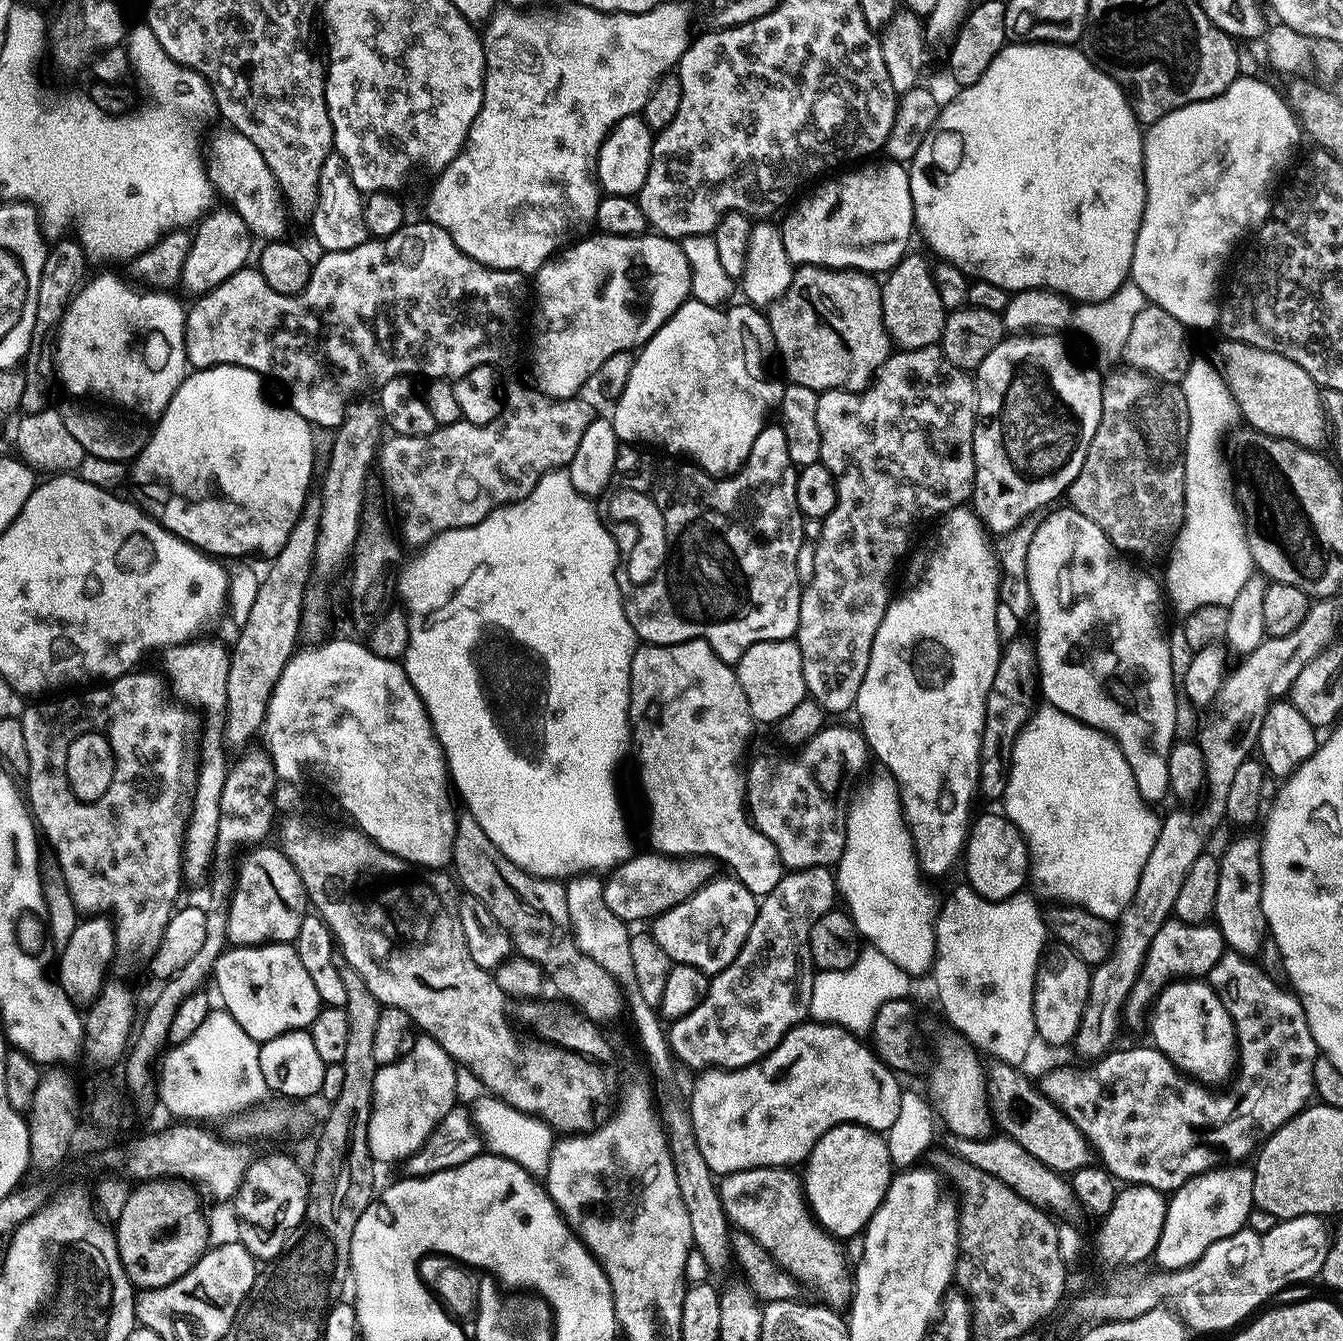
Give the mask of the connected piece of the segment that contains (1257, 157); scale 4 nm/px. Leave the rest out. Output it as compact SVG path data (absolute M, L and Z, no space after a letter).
M1247 74L1241 75L1222 94L1218 94L1209 100L1199 100L1193 104L1182 106L1162 118L1158 122L1147 125L1144 132L1144 181L1146 182L1146 206L1142 214L1142 226L1138 230L1138 238L1134 242L1134 258L1132 259L1131 283L1142 290L1145 301L1150 304L1157 304L1166 314L1170 314L1174 319L1183 324L1185 329L1192 328L1213 328L1218 324L1218 296L1216 300L1216 283L1220 280L1220 271L1224 268L1224 263L1228 260L1228 255L1236 248L1236 243L1243 236L1251 237L1259 230L1272 211L1273 197L1268 197L1268 187L1272 180L1280 176L1280 171L1292 160L1292 155L1296 152L1296 147L1302 141L1302 129L1300 121L1288 106L1287 99L1280 96L1264 80L1255 80Z

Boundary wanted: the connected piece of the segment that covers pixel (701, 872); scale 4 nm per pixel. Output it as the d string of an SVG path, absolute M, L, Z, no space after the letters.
M647 850L639 856L633 854L627 860L616 865L611 869L610 875L604 880L604 901L609 910L618 916L620 920L625 922L633 922L632 920L651 921L653 918L660 916L666 910L670 910L674 906L678 906L686 898L690 898L695 892L709 880L717 875L717 861L710 856L691 856L689 858L669 858L663 854L659 854L654 850Z

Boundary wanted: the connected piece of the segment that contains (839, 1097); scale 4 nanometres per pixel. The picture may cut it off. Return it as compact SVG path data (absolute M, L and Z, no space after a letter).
M805 1022L796 1025L789 1030L778 1042L778 1046L769 1052L763 1060L750 1064L746 1068L735 1070L711 1070L704 1072L696 1080L692 1092L690 1088L690 1107L692 1110L692 1121L694 1122L694 1135L698 1140L698 1147L702 1152L702 1158L706 1160L709 1169L720 1178L729 1176L732 1172L741 1172L751 1168L782 1168L785 1166L800 1166L807 1161L809 1154L814 1150L818 1138L826 1134L834 1126L839 1124L861 1124L872 1132L884 1134L888 1125L896 1120L898 1107L898 1087L896 1088L897 1073L893 1072L871 1047L864 1045L865 1041L852 1032L839 1028L837 1024L822 1024L819 1022Z

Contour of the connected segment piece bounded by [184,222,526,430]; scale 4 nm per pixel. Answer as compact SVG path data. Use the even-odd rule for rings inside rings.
M406 222L394 234L380 238L369 238L363 244L341 252L324 252L321 260L313 263L312 276L308 284L297 296L278 294L267 285L263 274L255 267L246 266L241 272L236 272L226 282L222 282L214 290L203 293L193 308L189 307L184 322L184 345L188 355L189 365L193 369L213 368L219 364L233 364L259 372L261 377L273 376L280 384L288 387L290 405L302 418L309 421L317 429L329 428L335 430L344 421L346 402L357 395L359 388L367 384L379 386L395 376L411 377L417 372L423 378L455 378L474 370L474 366L490 364L500 366L503 360L508 360L516 352L516 343L520 340L520 307L524 304L525 273L511 272L501 268L493 268L491 263L483 259L475 260L464 253L450 238L446 230L442 230L431 222L412 224Z

